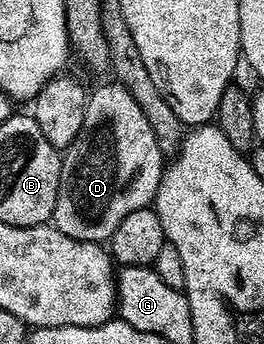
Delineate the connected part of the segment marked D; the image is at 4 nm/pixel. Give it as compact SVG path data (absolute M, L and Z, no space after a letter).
M108 81L104 87L88 94L81 133L77 133L77 137L62 152L61 158L63 168L53 226L69 237L90 243L102 244L110 240L117 225L121 225L121 221L125 221L129 213L148 206L154 200L159 182L163 180L165 156L157 145L153 125L149 125L145 113L141 113L141 105L133 101L133 93L129 93L129 89L114 81Z

